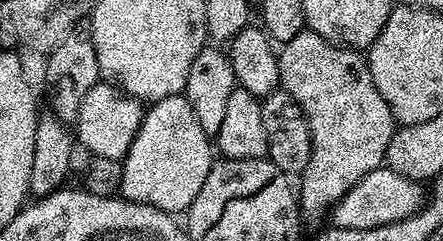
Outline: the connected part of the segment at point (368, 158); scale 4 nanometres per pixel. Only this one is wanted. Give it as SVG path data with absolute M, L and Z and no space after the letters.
M309 29L296 33L292 41L281 44L278 51L278 78L281 90L287 91L305 111L310 126L312 153L304 170L300 172L302 187L297 188L298 205L303 220L318 223L329 216L333 207L372 169L383 166L386 162L388 141L392 141L396 130L394 115L388 109L388 101L380 97L376 81L372 81L370 65L365 54L349 47L340 47L327 43L324 37Z

